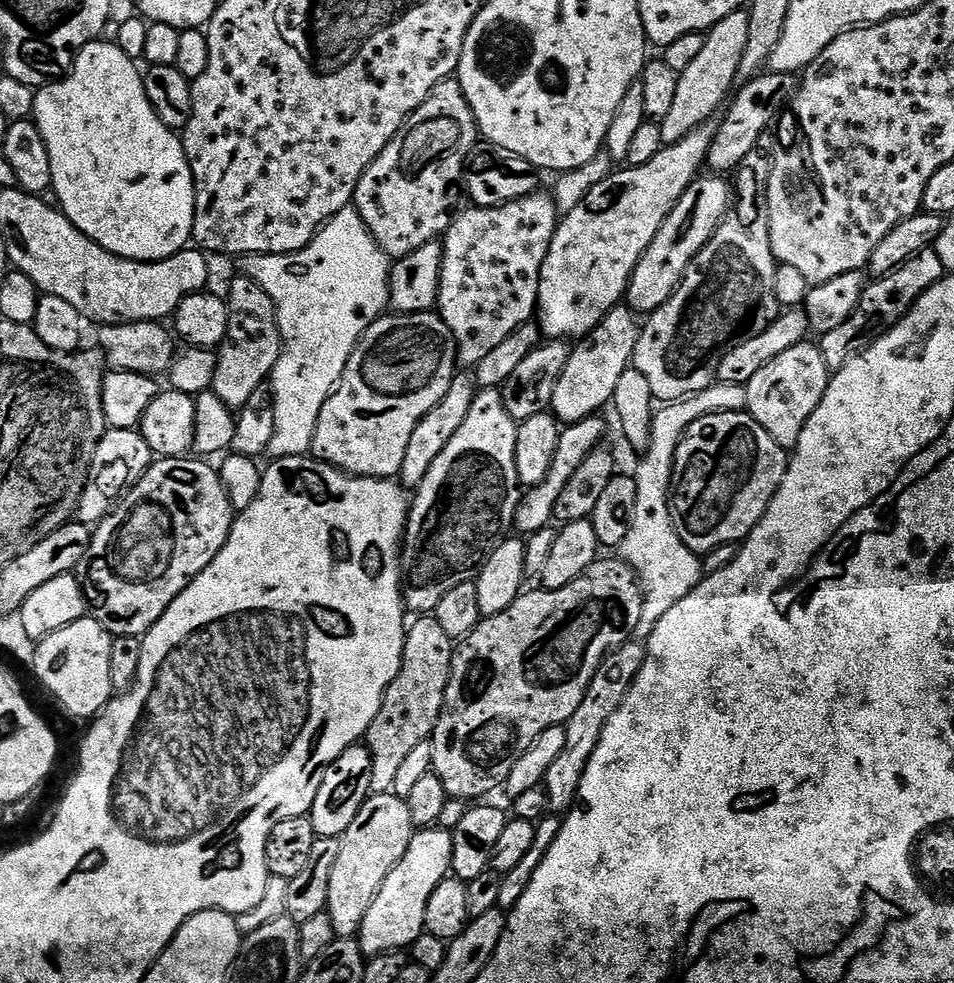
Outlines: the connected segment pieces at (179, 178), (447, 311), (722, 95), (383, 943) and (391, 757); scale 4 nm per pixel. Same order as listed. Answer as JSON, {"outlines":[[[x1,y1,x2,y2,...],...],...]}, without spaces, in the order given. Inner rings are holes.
{"outlines":[[[93,40,81,52,76,53,67,76,36,92,36,101,32,116,38,130,42,134,42,142,46,142,46,150,50,153,50,174,52,175,51,191,56,192,55,203,64,217,73,224,86,238,90,238,106,251,113,252,127,260,165,260,174,254,185,251,192,240,194,230,194,214,196,213,196,183,188,165,188,156,184,152,184,141,173,129,164,125,162,118,154,114,154,106,150,106,150,98,146,98,146,86,137,61,132,60,115,43,105,43,104,40]],[[537,190,526,198,518,198,502,206,466,208,453,219,442,237,444,257,440,267,440,293,436,299,436,308,452,331,457,365,461,369,472,370,482,362,482,358,486,358,486,354,490,354,490,350,502,346,506,338,510,338,523,324,533,319,542,262,546,262,550,242,556,233,558,213,555,199,549,193,547,196,544,190]],[[737,14,726,17,708,29,698,58,694,58,694,62,690,62,690,66,686,66,686,70,680,73,678,91,674,94,674,103,670,105,670,114,659,121,665,145,676,144,686,138,698,125,709,123,716,111,721,111,733,91,732,83,737,82,739,77,739,63,746,50,747,24,747,15]],[[439,826,417,831,410,846,406,846,406,854,402,854,402,862,390,870,386,882,382,882,382,890,378,890,374,902,370,902,370,910,366,910,358,937,365,957,411,949,412,943,425,933,426,902,430,902,434,886,438,886,438,882,442,882,451,871,451,831]],[[424,614,413,619,404,638,402,666,384,691,378,714,366,733,366,747,372,756,370,786,372,792,391,792,394,778,402,761,414,751,414,746,431,737,444,705,446,686,452,669,454,641,436,621,435,615]]]}

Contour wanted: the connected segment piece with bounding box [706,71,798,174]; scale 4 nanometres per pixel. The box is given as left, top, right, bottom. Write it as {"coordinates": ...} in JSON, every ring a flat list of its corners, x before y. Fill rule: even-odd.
{"coordinates":[[769,71,768,76,762,75,749,79,744,84,745,88,740,93,737,91,731,97,730,103,727,105,727,108,729,107,728,113,726,113,726,108,723,113,723,116,725,115,724,121,719,121,708,150,706,164,713,173,724,174,720,172,728,171,731,173,733,170,739,169,751,152,757,151,758,145,756,143,763,138,764,131,771,124,773,127,774,121,781,115,785,105,791,101,798,87,798,80,795,75,774,71]]}

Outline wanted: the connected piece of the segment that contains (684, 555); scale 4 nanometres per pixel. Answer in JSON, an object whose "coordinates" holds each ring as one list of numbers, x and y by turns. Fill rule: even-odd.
{"coordinates":[[713,382,709,388,695,392,685,400,674,400,663,405,664,408,652,418,650,439,644,457,634,471,637,498,630,530,618,549,619,559,632,567,640,581,640,592,644,595,642,618,638,622,634,636,637,641,646,642,662,614,673,606,678,606,690,590,694,590,702,579,701,557,684,545,682,538,674,530,668,498,672,487,672,467,674,454,680,445,684,432,698,418,712,412,742,412,748,407,748,389,742,384,721,384]]}

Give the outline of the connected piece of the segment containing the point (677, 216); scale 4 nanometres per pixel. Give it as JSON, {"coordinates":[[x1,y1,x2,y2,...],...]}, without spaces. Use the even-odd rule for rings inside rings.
{"coordinates":[[708,174,703,178,693,180,692,185,682,194,682,198,674,206,674,210,662,222,662,230,650,242,646,254,638,262,638,266,632,272,626,293,627,307,633,313,651,314,658,311,672,295,674,290,682,282,686,270,710,242,710,238,716,232,716,227,730,211,730,188,723,184,723,179]]}

